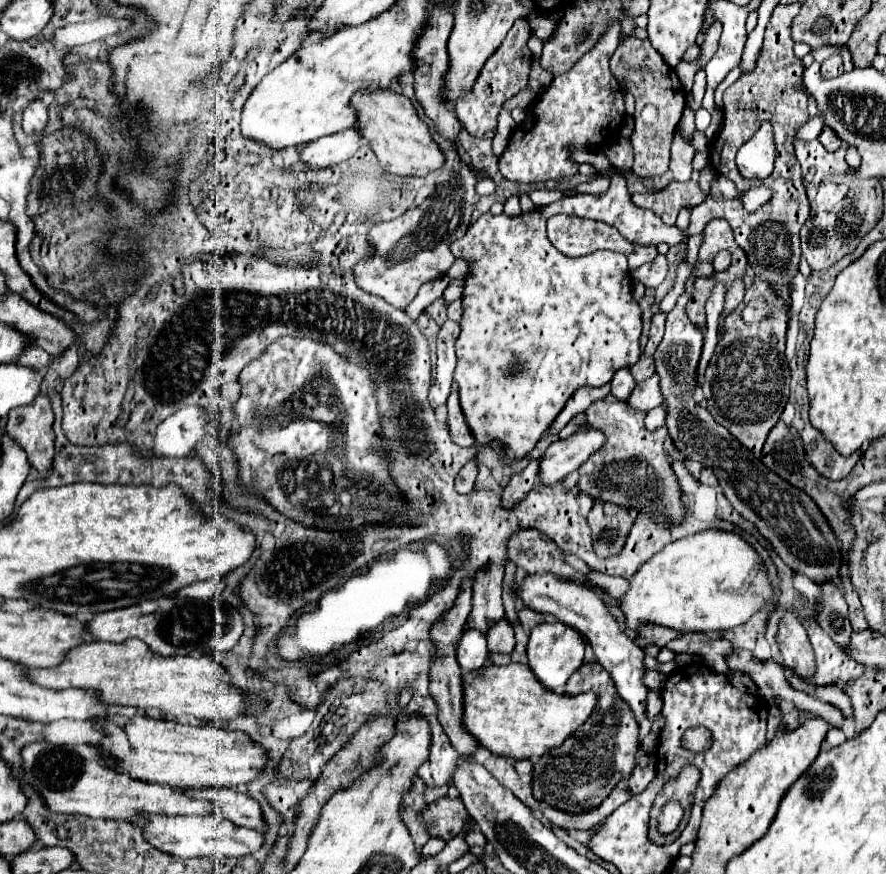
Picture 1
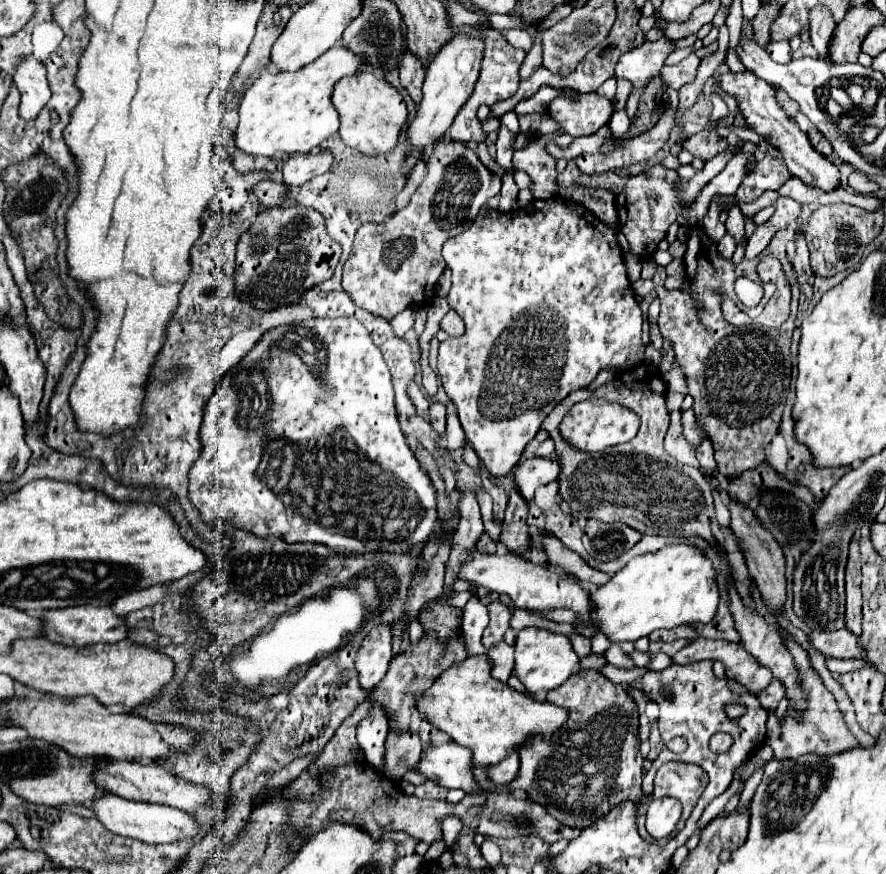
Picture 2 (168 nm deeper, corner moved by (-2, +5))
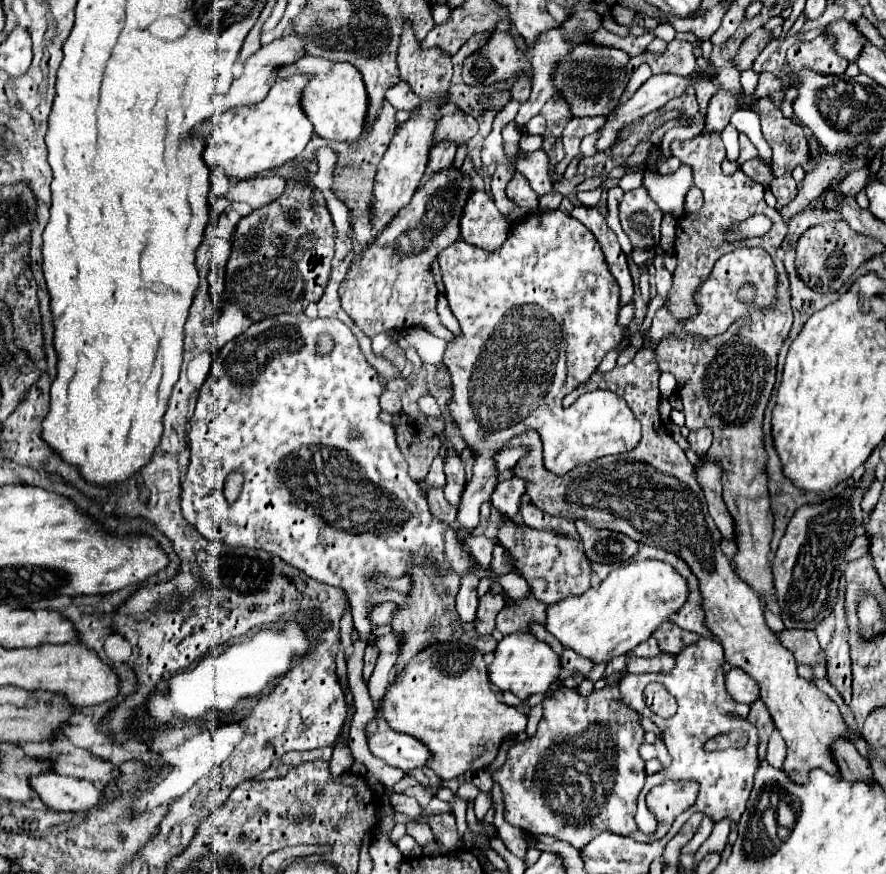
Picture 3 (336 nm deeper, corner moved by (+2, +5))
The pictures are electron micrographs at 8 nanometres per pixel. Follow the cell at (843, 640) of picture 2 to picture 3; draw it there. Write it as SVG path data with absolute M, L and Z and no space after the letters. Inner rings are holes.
M784 628L782 632L776 634L778 642L788 648L794 654L794 660L798 666L808 664L824 664L824 658L818 658L820 654L820 644L816 640L814 630L798 630L798 628Z

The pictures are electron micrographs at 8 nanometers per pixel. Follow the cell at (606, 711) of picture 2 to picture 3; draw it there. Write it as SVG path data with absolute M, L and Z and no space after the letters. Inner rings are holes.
M604 686L602 690L594 690L588 698L582 698L576 688L556 688L552 698L544 700L544 716L538 724L538 730L534 736L526 738L524 742L516 742L508 754L506 754L506 762L502 764L502 768L498 768L494 774L492 774L492 780L496 780L500 784L500 790L502 790L502 800L504 800L504 820L524 832L528 832L530 836L540 836L540 834L546 834L546 836L552 836L552 838L558 838L562 842L568 842L572 844L578 852L582 852L582 848L592 840L596 838L600 832L612 832L612 834L618 834L618 836L628 836L636 842L650 842L650 836L638 832L638 826L634 822L634 814L636 814L636 798L644 786L644 778L646 778L646 772L644 772L644 760L640 758L638 754L638 748L644 744L644 730L640 726L640 714L628 706L624 706L622 702L622 696L620 696L620 690L618 686Z

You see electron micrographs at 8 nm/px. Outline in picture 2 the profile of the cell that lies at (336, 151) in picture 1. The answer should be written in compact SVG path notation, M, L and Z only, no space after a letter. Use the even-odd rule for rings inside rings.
M324 148L306 152L306 154L304 152L290 154L288 162L282 168L282 178L286 184L300 186L300 184L312 180L314 176L328 172L328 168L332 166L332 158L334 158L334 154Z

